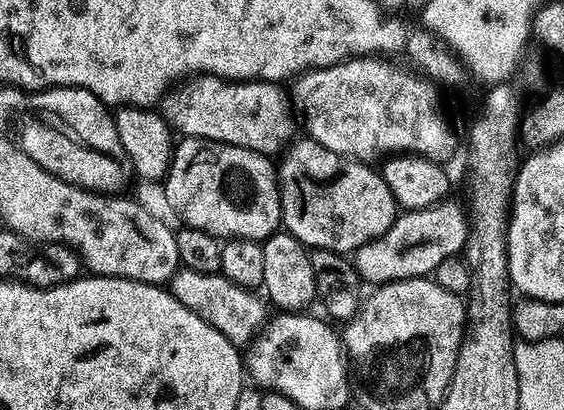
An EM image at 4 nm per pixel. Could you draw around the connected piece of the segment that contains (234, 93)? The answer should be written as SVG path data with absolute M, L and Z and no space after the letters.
M200 74L172 85L161 99L161 113L172 131L180 135L275 156L297 134L293 102L283 88L273 82L228 80L215 74Z

